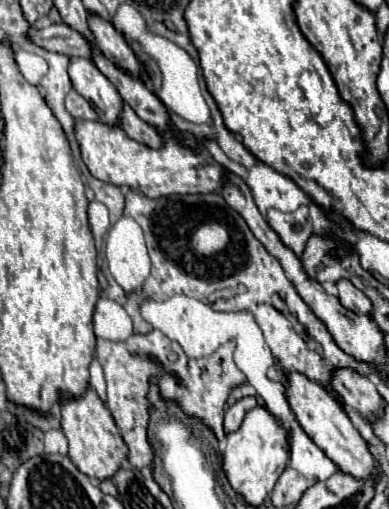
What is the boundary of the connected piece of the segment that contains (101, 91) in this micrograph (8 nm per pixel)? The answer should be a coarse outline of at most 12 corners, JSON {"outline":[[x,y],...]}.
{"outline":[[71,58],[73,88],[101,122],[117,122],[117,88],[85,58]]}

